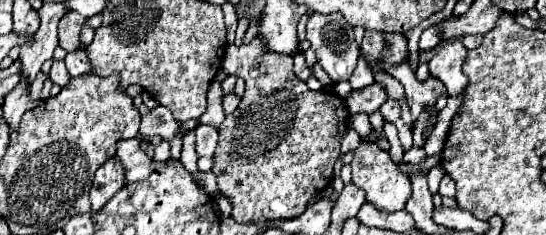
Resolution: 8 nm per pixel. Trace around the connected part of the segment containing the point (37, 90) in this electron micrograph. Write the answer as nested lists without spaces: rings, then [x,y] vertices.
[[[39,72],[39,74],[37,74],[35,80],[32,82],[30,86],[29,96],[31,100],[36,101],[40,98],[43,85],[48,78],[49,78],[48,73],[44,74],[42,72]]]

